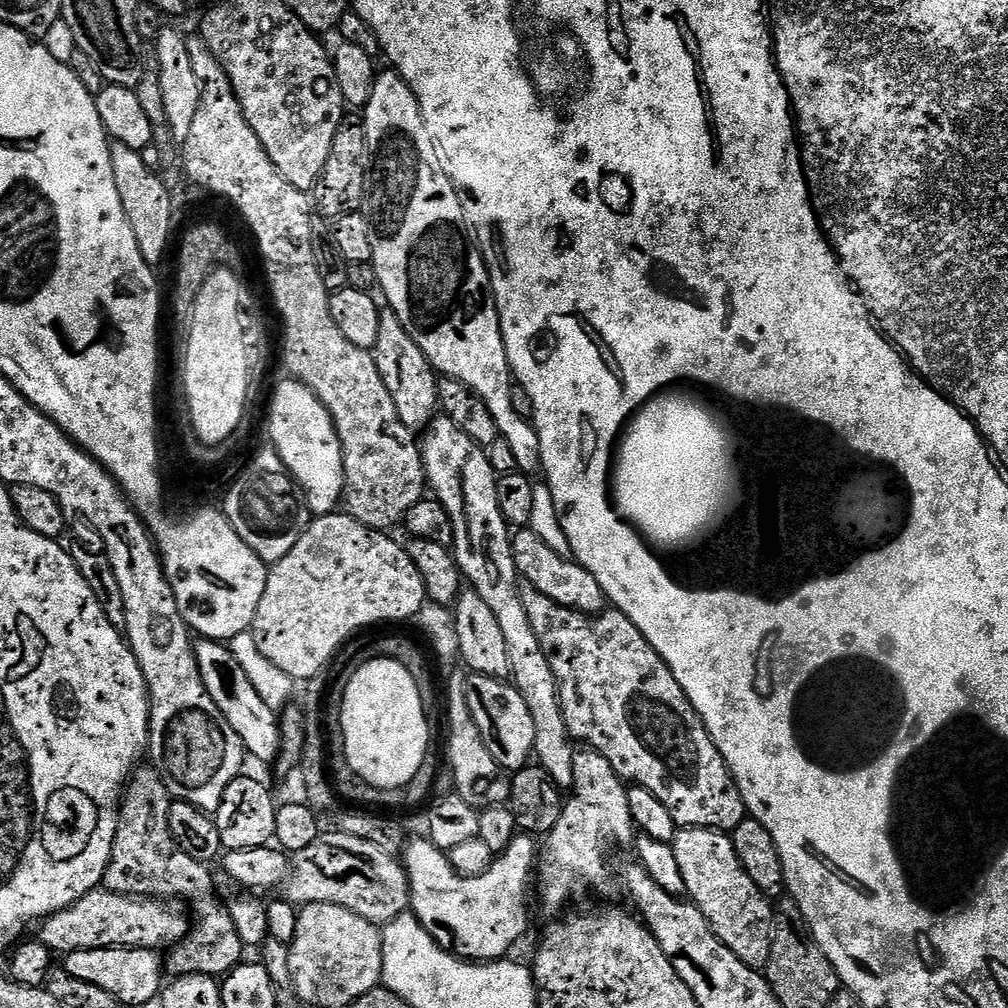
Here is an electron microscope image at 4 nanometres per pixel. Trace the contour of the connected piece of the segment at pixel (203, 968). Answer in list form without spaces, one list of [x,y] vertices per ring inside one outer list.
[[[154,766],[137,767],[129,776],[127,785],[122,793],[120,802],[120,817],[116,823],[114,846],[108,859],[108,869],[104,871],[103,887],[110,892],[117,892],[123,896],[142,896],[145,898],[159,898],[161,900],[177,899],[190,909],[190,927],[188,937],[176,944],[166,956],[166,972],[169,977],[193,976],[203,974],[213,978],[223,978],[245,959],[246,949],[238,930],[234,928],[234,918],[231,911],[216,897],[216,888],[212,885],[212,872],[208,864],[198,862],[186,854],[174,842],[170,834],[170,806],[173,795],[169,792],[163,774]]]

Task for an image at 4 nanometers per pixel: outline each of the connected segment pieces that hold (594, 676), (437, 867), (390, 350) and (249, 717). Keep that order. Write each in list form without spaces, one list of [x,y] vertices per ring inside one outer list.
[[[521,583],[519,589],[522,606],[526,606],[526,614],[530,618],[530,627],[534,629],[534,634],[556,675],[556,681],[560,687],[562,714],[566,718],[566,730],[573,741],[600,752],[602,758],[606,758],[606,762],[610,762],[610,766],[618,773],[621,780],[629,785],[645,788],[654,798],[658,798],[658,801],[669,809],[670,817],[680,828],[715,828],[717,832],[732,833],[746,818],[744,799],[734,782],[732,771],[726,766],[718,746],[714,746],[698,710],[694,710],[694,706],[690,702],[690,698],[686,698],[682,686],[678,686],[678,678],[674,678],[674,674],[666,666],[664,659],[654,650],[654,646],[650,646],[650,642],[644,637],[642,630],[638,630],[638,626],[634,626],[634,622],[630,622],[630,618],[626,618],[626,614],[621,612],[605,610],[599,614],[589,615],[589,613],[576,612],[573,608],[562,606],[558,602],[554,602],[554,598],[546,598],[546,594],[542,594],[542,590],[538,590],[533,584]]]
[[[518,834],[513,838],[512,845],[505,850],[505,852],[499,853],[493,859],[492,864],[488,869],[482,873],[481,876],[459,876],[454,869],[452,864],[448,860],[447,855],[442,851],[441,848],[435,848],[432,845],[431,840],[427,838],[421,838],[421,840],[412,840],[408,844],[408,849],[405,850],[404,856],[402,855],[402,863],[404,865],[405,872],[408,873],[408,885],[412,891],[412,898],[410,901],[410,912],[418,918],[418,922],[423,926],[426,931],[431,934],[434,938],[434,942],[438,942],[438,946],[442,946],[448,952],[451,952],[454,956],[459,956],[460,959],[469,962],[491,962],[494,960],[505,959],[509,955],[508,952],[520,939],[524,936],[524,931],[528,928],[528,880],[533,879],[534,876],[534,865],[538,859],[538,844],[531,835]]]
[[[385,307],[378,318],[378,342],[370,349],[374,362],[378,366],[378,374],[382,374],[382,382],[386,390],[390,390],[390,398],[394,398],[394,406],[398,410],[398,418],[402,418],[402,426],[406,426],[414,434],[427,429],[430,421],[437,415],[440,399],[438,373],[430,366],[426,354],[406,334],[406,326],[398,322],[398,314]]]
[[[201,639],[195,645],[194,651],[202,682],[210,698],[214,698],[214,706],[222,710],[226,722],[234,726],[234,734],[242,738],[245,753],[251,759],[253,756],[256,760],[275,761],[280,754],[280,721],[277,713],[270,706],[266,706],[266,702],[262,702],[258,690],[254,690],[254,685],[250,683],[250,678],[246,678],[242,666],[238,666],[238,658],[234,658],[227,643]]]

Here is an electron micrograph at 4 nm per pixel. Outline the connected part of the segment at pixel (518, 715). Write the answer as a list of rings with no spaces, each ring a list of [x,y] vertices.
[[[472,674],[467,681],[470,714],[474,714],[474,722],[478,722],[478,730],[490,754],[494,754],[494,758],[506,770],[523,769],[534,756],[534,722],[530,718],[530,710],[526,710],[526,702],[522,702],[522,694],[518,694],[511,683],[492,676]]]

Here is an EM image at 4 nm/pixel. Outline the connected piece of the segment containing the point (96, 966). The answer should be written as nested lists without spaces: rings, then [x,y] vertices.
[[[103,948],[102,950],[78,950],[67,953],[63,957],[62,966],[74,978],[82,978],[82,982],[94,982],[94,986],[102,986],[121,1005],[124,1004],[148,1004],[157,999],[162,992],[160,984],[160,972],[162,976],[162,960],[155,951],[146,948]]]

